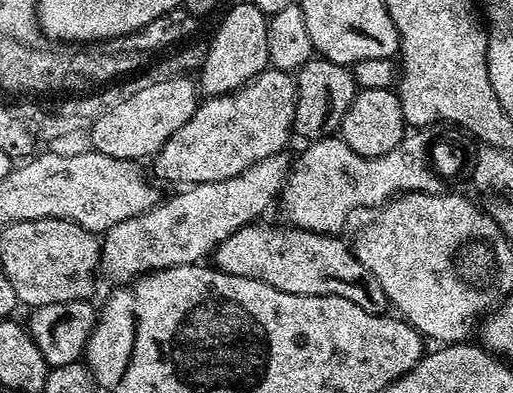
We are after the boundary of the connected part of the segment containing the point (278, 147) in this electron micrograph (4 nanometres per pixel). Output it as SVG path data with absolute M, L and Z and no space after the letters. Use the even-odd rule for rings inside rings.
M270 67L234 93L224 93L222 97L202 100L195 115L191 115L191 119L183 123L183 127L179 127L179 131L175 131L175 135L171 135L171 139L167 139L167 143L163 143L163 147L152 158L152 176L158 182L170 181L171 184L177 185L173 187L188 187L231 179L247 171L247 167L251 167L259 159L267 159L286 148L285 144L293 133L296 98L297 82L294 74Z

